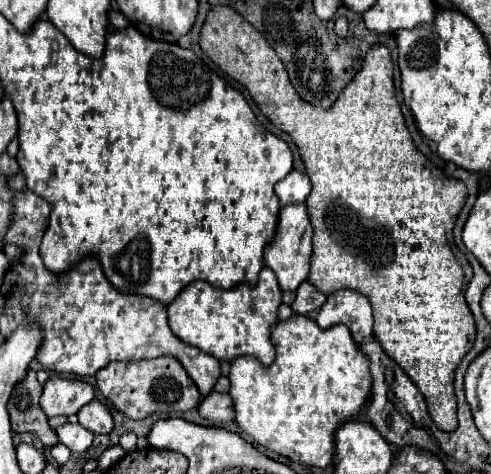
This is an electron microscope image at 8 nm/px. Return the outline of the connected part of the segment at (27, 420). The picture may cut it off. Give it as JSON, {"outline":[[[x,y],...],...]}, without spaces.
{"outline":[[[28,370],[26,378],[20,380],[12,390],[12,396],[8,400],[8,412],[12,420],[12,430],[34,432],[38,434],[38,438],[46,448],[52,448],[58,442],[58,436],[48,426],[48,418],[38,406],[40,394],[42,394],[42,386],[36,380],[36,372]]]}

